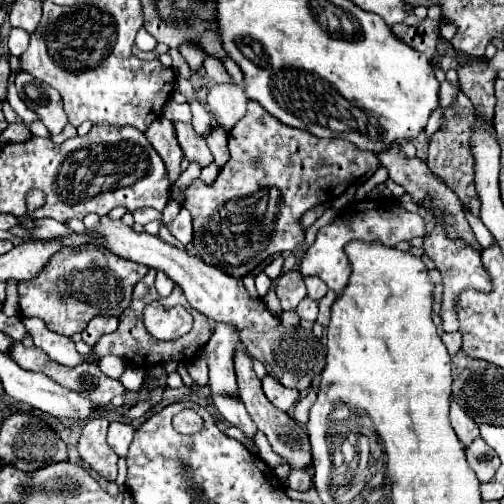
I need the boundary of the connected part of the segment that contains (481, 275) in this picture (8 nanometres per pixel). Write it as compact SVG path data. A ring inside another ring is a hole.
M436 224L436 228L432 230L432 234L424 238L424 246L422 248L424 248L426 256L430 260L434 260L436 270L440 270L440 274L442 274L442 286L444 286L442 306L440 306L442 330L444 332L454 332L454 330L458 330L458 322L456 322L456 314L454 314L454 302L456 302L458 292L464 290L464 288L474 288L478 292L488 292L488 290L492 290L492 282L488 278L488 272L482 266L480 254L476 250L472 250L470 246L464 246L464 242L450 240L444 234L444 226L440 226L440 224Z

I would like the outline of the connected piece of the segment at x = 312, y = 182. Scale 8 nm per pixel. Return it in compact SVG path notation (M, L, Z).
M251 100L245 116L228 133L228 147L230 160L220 170L216 184L204 186L196 180L186 190L184 208L194 220L196 254L238 278L274 254L296 250L306 234L300 224L302 216L318 204L332 202L344 192L344 186L380 166L376 154L364 154L340 138L324 140L286 126Z

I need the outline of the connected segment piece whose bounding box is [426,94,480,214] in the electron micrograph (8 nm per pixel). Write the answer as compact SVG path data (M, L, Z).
M460 94L456 100L456 106L452 106L452 114L448 114L448 130L438 130L432 136L430 150L428 150L428 168L438 174L452 190L458 194L460 202L472 212L478 214L480 202L476 198L476 188L474 188L474 174L472 174L472 154L468 150L468 134L472 130L472 118L474 118L474 106L468 96Z

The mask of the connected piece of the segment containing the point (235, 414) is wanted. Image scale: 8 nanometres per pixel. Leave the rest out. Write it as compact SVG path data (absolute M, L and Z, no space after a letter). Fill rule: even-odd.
M214 398L214 406L224 416L226 422L230 422L236 428L240 428L244 432L244 436L254 444L254 436L256 436L258 428L252 422L252 418L248 416L248 412L246 412L242 402L236 402L236 398Z

